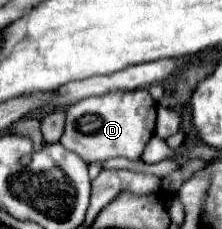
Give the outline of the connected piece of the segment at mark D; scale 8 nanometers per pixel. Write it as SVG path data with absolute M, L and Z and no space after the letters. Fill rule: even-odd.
M144 88L112 90L102 96L84 98L64 110L66 120L60 144L76 152L88 164L92 160L110 160L116 156L138 160L146 142L154 134L156 110L156 100Z

